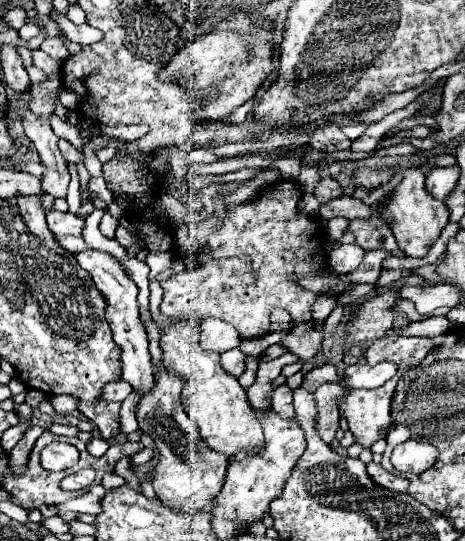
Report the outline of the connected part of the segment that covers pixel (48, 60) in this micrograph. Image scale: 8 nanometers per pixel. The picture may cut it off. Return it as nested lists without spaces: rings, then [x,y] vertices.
[[[41,49],[32,50],[33,64],[41,69],[47,76],[59,72],[59,64]]]

